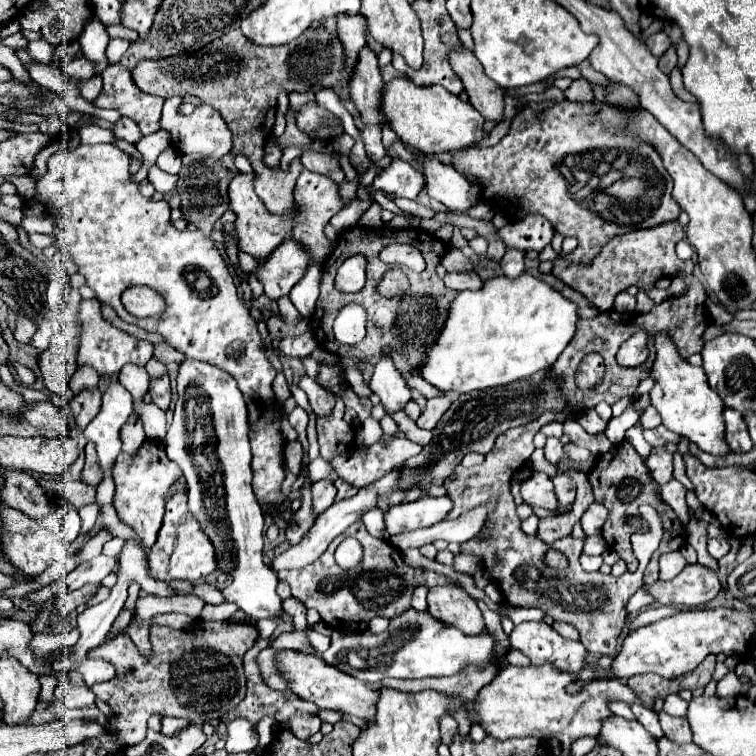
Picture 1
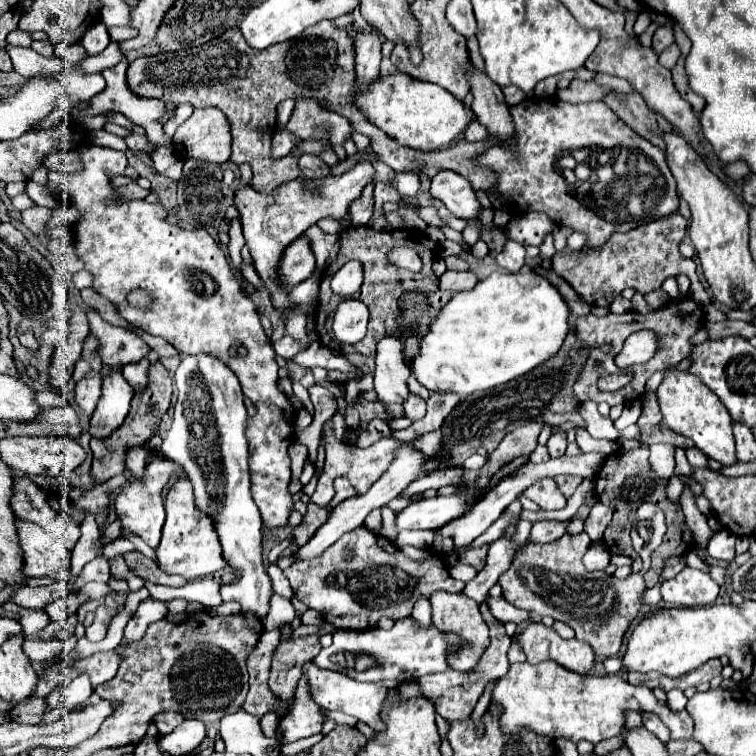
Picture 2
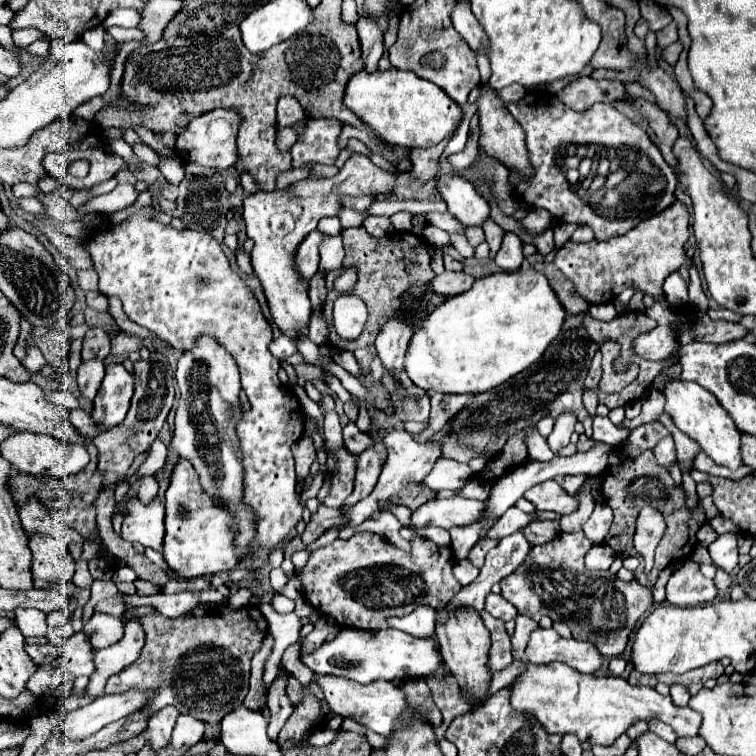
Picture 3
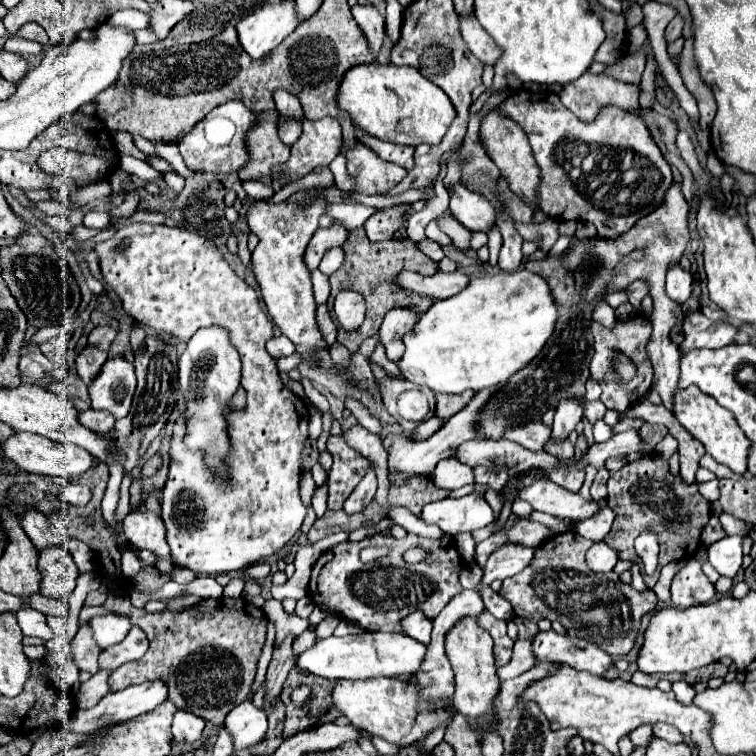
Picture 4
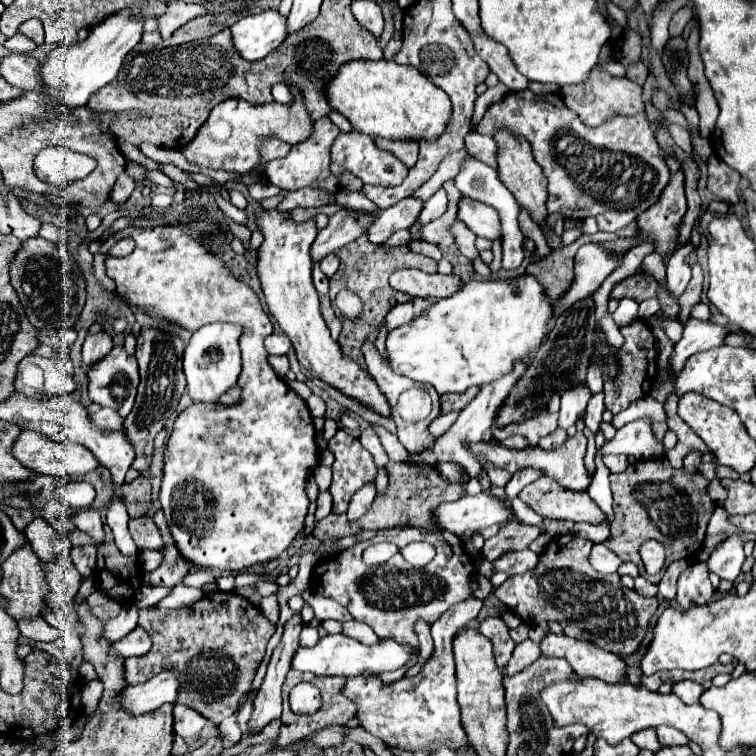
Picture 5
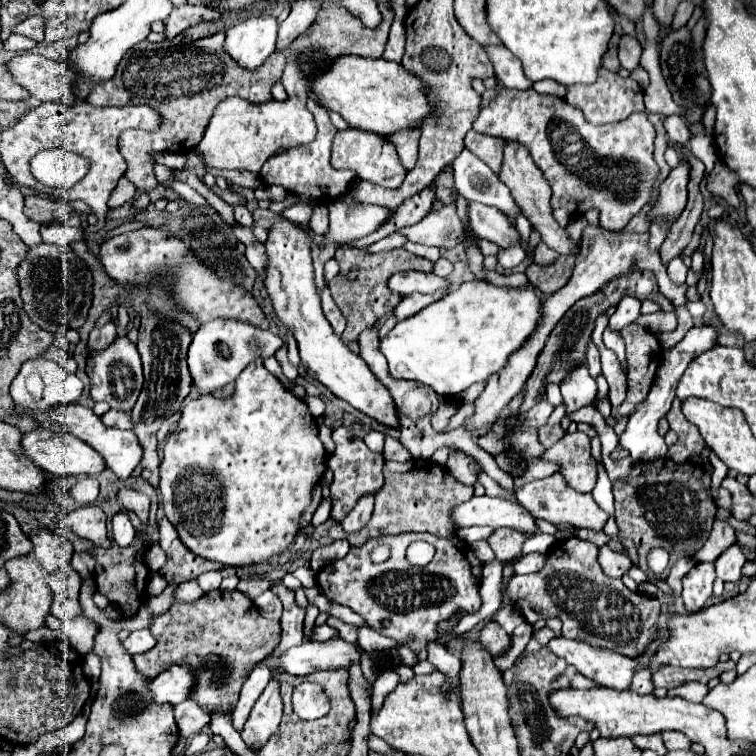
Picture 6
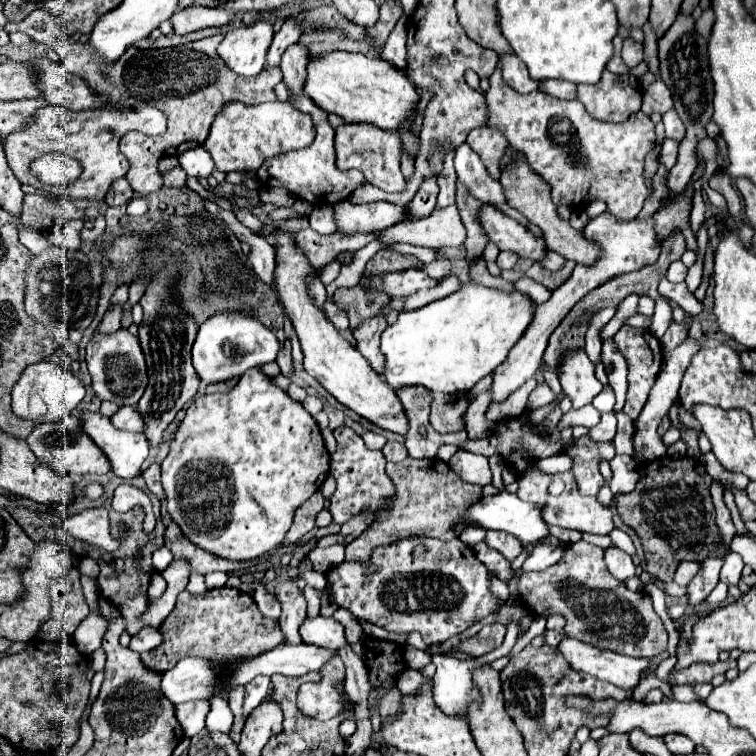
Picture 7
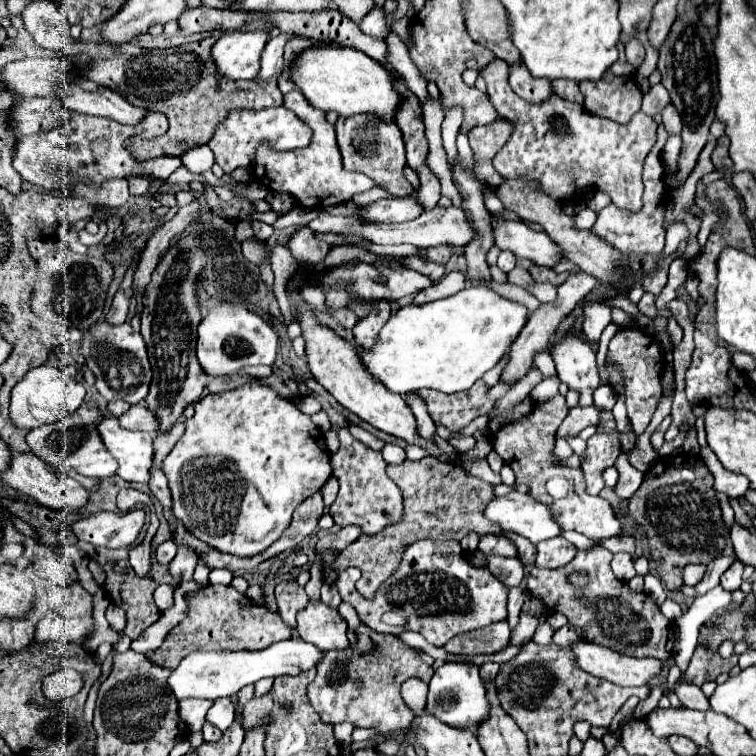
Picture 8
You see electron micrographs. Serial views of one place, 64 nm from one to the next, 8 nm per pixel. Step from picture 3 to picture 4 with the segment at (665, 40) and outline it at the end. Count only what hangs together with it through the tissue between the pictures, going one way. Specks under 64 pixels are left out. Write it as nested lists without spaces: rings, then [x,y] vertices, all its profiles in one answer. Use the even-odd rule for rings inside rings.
[[[678,14],[678,16],[668,24],[668,28],[666,28],[666,40],[668,40],[668,42],[678,40],[680,34],[682,34],[682,26],[684,26],[684,18]]]

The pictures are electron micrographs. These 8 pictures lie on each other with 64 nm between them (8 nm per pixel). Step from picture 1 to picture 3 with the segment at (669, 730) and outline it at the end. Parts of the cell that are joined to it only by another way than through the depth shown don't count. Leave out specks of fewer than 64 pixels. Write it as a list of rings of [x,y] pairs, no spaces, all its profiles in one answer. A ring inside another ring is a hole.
[[[562,662],[544,666],[526,664],[526,672],[514,682],[510,704],[516,710],[530,710],[550,734],[576,734],[580,742],[610,746],[628,726],[640,720],[662,720],[682,736],[698,736],[700,714],[688,706],[680,708],[670,696],[658,694],[650,686],[632,686],[620,676],[594,676],[572,670]]]

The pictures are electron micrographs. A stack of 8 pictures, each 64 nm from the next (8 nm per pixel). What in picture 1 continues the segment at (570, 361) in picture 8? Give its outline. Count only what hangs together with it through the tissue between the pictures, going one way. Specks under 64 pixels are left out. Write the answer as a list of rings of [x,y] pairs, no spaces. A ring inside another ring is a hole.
[[[548,438],[548,442],[546,442],[546,446],[544,446],[544,452],[546,452],[546,458],[552,462],[552,464],[556,464],[560,458],[562,458],[562,440],[560,438]]]

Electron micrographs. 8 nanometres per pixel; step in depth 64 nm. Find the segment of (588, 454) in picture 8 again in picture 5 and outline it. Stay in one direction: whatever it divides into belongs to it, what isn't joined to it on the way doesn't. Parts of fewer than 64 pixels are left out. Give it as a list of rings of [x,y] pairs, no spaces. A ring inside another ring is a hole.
[[[576,432],[574,436],[568,436],[566,442],[564,442],[562,446],[554,448],[554,450],[542,450],[542,448],[532,447],[528,447],[526,450],[508,450],[508,448],[504,448],[502,444],[494,446],[494,444],[490,444],[490,442],[486,442],[486,440],[482,440],[482,442],[478,442],[478,444],[470,444],[468,450],[470,450],[474,456],[484,454],[494,466],[504,468],[504,470],[508,470],[510,474],[514,474],[516,470],[520,470],[520,468],[524,468],[524,466],[526,466],[526,468],[528,468],[528,466],[540,468],[540,470],[546,472],[546,476],[554,478],[558,484],[566,486],[568,490],[578,490],[578,492],[582,492],[582,490],[588,490],[588,486],[590,486],[590,482],[592,482],[593,474],[586,469],[584,463],[586,436],[584,436],[582,432]]]

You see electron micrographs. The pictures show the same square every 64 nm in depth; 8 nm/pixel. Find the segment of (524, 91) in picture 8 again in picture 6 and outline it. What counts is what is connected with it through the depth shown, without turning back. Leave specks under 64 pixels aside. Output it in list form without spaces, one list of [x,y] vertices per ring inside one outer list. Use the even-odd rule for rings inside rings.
[[[486,46],[490,60],[494,64],[496,70],[496,78],[508,86],[508,88],[516,88],[516,90],[528,90],[532,88],[532,80],[526,78],[520,60],[506,50],[506,46]]]

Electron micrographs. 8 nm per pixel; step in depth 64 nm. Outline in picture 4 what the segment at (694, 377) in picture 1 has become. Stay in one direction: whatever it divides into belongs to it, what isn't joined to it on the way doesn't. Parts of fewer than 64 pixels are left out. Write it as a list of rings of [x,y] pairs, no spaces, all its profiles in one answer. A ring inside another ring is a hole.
[[[690,386],[688,390],[678,390],[674,396],[674,416],[696,440],[704,444],[706,452],[712,454],[716,462],[728,466],[738,474],[744,474],[748,470],[748,450],[752,442],[746,438],[740,426],[736,426],[734,414],[730,410],[724,410],[712,396],[696,390],[696,386]]]

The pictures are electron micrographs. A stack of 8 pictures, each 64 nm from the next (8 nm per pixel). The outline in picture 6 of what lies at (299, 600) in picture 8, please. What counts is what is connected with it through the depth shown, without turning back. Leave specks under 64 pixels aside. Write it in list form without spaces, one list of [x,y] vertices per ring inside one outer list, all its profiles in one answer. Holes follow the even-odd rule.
[[[276,584],[270,588],[284,604],[284,614],[282,614],[282,640],[278,644],[278,648],[274,650],[274,654],[282,654],[284,650],[296,646],[296,644],[302,644],[304,640],[304,608],[300,608],[296,604],[296,594],[294,590],[286,588],[284,584]]]

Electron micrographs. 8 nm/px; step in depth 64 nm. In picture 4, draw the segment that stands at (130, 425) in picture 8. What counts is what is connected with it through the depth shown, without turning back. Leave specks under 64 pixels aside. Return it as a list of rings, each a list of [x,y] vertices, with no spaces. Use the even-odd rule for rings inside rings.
[[[86,410],[80,414],[80,422],[98,434],[108,434],[112,432],[116,418],[112,418],[112,414],[108,414],[106,410]]]

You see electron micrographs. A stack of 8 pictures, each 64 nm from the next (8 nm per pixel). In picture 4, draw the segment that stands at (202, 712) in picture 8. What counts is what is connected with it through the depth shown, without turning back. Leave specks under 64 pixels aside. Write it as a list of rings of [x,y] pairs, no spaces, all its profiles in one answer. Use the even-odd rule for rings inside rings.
[[[176,710],[174,722],[172,722],[172,734],[176,742],[196,742],[202,736],[204,720],[196,718],[196,714],[188,714],[184,710]]]

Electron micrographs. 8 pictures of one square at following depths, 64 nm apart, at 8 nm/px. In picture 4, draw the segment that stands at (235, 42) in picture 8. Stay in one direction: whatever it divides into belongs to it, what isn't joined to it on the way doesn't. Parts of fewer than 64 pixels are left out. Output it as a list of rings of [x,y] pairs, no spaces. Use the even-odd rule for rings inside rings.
[[[294,2],[266,4],[236,24],[238,42],[250,58],[264,58],[298,26]]]

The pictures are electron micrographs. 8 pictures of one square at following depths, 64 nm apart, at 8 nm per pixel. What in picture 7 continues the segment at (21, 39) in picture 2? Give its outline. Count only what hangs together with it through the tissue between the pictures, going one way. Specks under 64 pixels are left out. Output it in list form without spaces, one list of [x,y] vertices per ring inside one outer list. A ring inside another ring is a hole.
[[[34,10],[22,22],[9,22],[4,26],[6,32],[24,32],[34,42],[40,42],[48,48],[54,48],[62,62],[72,74],[84,78],[92,90],[112,98],[114,102],[130,108],[142,106],[156,106],[168,118],[168,130],[162,136],[146,136],[140,132],[128,132],[120,140],[120,150],[130,160],[130,172],[126,180],[130,182],[132,190],[138,194],[150,194],[162,186],[162,176],[158,174],[158,160],[164,156],[180,156],[186,150],[202,146],[208,138],[210,126],[216,114],[224,108],[226,102],[238,100],[248,106],[274,102],[274,86],[280,82],[280,68],[262,70],[256,78],[242,78],[236,76],[232,70],[224,66],[220,56],[216,54],[216,46],[224,38],[216,34],[212,38],[204,38],[198,42],[164,48],[164,50],[140,50],[136,46],[128,46],[120,60],[112,62],[112,66],[100,66],[96,58],[92,58],[92,46],[72,43],[64,26],[60,26],[58,18],[52,18],[46,10]]]

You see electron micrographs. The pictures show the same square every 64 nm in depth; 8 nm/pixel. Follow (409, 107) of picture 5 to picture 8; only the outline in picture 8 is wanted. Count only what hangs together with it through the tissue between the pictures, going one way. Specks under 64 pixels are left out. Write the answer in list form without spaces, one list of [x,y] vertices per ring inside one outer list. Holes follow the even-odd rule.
[[[312,46],[308,50],[302,50],[294,60],[290,80],[314,108],[324,112],[334,110],[344,118],[370,112],[390,120],[394,118],[396,106],[400,102],[400,96],[394,90],[394,76],[364,52],[344,46]]]

